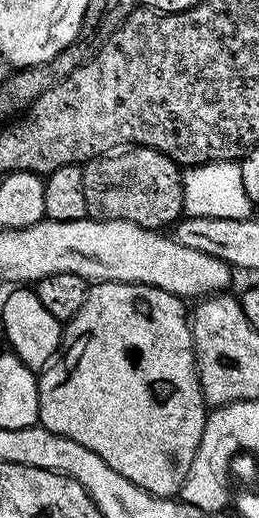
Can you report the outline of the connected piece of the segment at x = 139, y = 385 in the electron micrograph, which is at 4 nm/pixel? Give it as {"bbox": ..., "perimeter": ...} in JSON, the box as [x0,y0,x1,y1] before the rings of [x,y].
{"bbox":[37,283,206,497],"perimeter":[[[92,283],[88,289],[88,296],[86,301],[82,301],[82,309],[78,309],[78,313],[70,320],[67,320],[66,326],[62,331],[62,350],[59,352],[58,358],[49,363],[47,367],[43,368],[38,375],[37,389],[38,405],[40,406],[39,425],[48,430],[52,430],[56,434],[61,434],[62,437],[72,438],[78,441],[79,444],[86,446],[87,449],[93,450],[98,457],[106,461],[111,469],[117,470],[118,473],[126,477],[127,481],[132,481],[134,485],[141,486],[152,495],[176,497],[180,494],[180,486],[186,481],[186,473],[190,473],[190,461],[198,458],[196,450],[200,447],[200,442],[206,436],[206,404],[204,402],[204,395],[200,391],[200,377],[196,374],[196,352],[192,350],[192,328],[190,326],[189,316],[186,314],[186,307],[184,311],[185,300],[179,295],[171,295],[168,291],[163,291],[157,287],[151,287],[145,283]]]}

